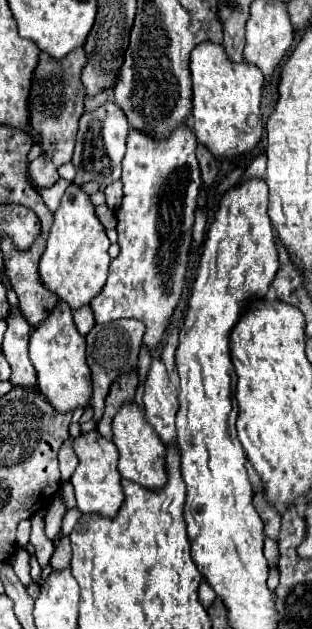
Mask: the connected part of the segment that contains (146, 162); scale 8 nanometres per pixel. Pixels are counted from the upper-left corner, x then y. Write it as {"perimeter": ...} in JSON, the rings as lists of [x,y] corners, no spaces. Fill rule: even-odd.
{"perimeter":[[[179,126],[169,140],[161,140],[161,142],[147,138],[137,130],[129,132],[127,154],[123,158],[123,178],[121,178],[123,200],[119,210],[115,212],[117,234],[119,234],[117,242],[121,246],[121,254],[115,260],[111,260],[107,284],[103,286],[101,294],[95,296],[89,304],[95,322],[113,322],[121,318],[141,320],[145,324],[141,346],[149,348],[151,354],[155,354],[157,348],[161,346],[163,332],[169,324],[169,318],[173,316],[173,310],[177,308],[185,284],[187,260],[189,260],[189,250],[193,240],[191,230],[193,230],[197,198],[201,190],[201,174],[195,158],[195,148],[197,148],[195,134],[187,126]]]}

